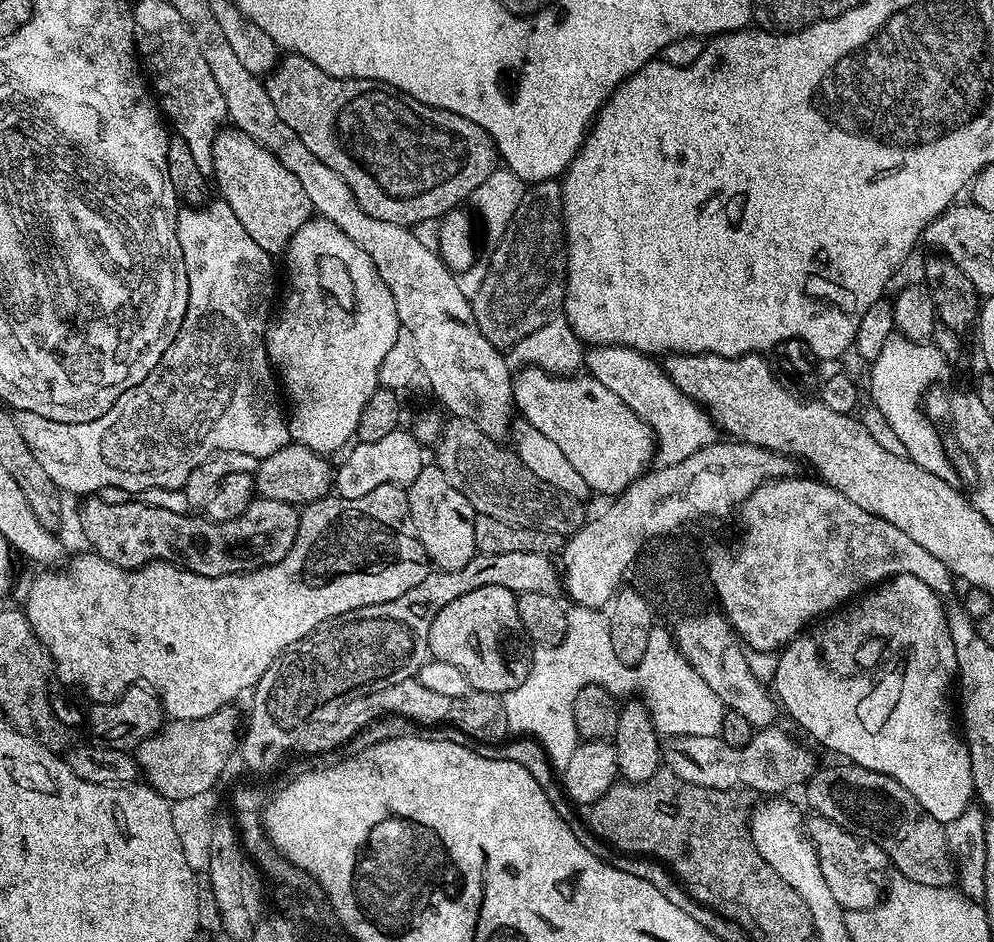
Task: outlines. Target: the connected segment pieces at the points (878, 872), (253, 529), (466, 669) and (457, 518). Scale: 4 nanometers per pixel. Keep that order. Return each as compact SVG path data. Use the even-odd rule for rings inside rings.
M813 815L811 819L807 821L806 831L816 845L822 878L826 878L830 894L834 894L840 907L848 912L866 912L875 908L886 892L884 871L889 871L890 868L888 857L875 843L858 842L851 832L826 818Z
M100 498L85 499L88 501L81 506L80 528L88 539L87 547L119 568L139 568L141 564L167 557L168 551L172 551L173 557L184 556L185 565L198 566L204 576L252 572L255 568L264 568L267 564L286 558L288 543L294 535L294 525L300 520L295 503L260 502L255 505L254 511L244 512L232 521L217 522L200 514L157 508L147 502L135 504L132 498L125 499L128 500L125 504L111 504L108 500L96 499ZM255 512L261 516L261 529L252 524L256 520ZM276 523L280 523L280 528L272 529L272 524ZM212 560L225 560L228 564L212 564Z
M491 584L470 590L462 594L462 598L454 598L454 602L442 606L428 635L431 659L458 666L458 670L462 670L469 685L477 692L503 694L522 686L528 677L529 661L520 660L515 664L504 653L504 644L512 640L511 628L515 629L518 624L516 598L517 593L510 589L500 584Z
M432 462L421 467L418 478L407 485L406 491L410 527L423 546L431 567L449 573L465 568L478 555L474 542L474 522L478 513L472 503L446 482L446 474Z

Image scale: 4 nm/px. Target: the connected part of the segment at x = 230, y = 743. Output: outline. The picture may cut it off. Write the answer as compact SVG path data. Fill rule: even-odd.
M216 716L170 720L150 738L144 739L134 750L134 759L147 785L169 802L205 797L219 780L238 744L237 734L214 728L216 722Z

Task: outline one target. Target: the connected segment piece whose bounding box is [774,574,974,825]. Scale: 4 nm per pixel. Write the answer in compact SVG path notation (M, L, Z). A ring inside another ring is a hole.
M907 574L893 575L891 578L885 579L879 586L865 591L863 595L852 602L857 602L857 604L849 603L847 606L841 607L835 614L829 615L823 622L820 622L825 622L825 624L817 623L815 625L815 628L817 627L816 636L812 633L812 630L805 630L788 641L786 647L779 653L779 656L781 655L780 661L776 664L775 699L782 705L783 711L785 708L822 747L837 752L840 755L837 757L843 758L845 761L894 778L903 788L910 790L910 794L914 794L917 804L923 806L933 818L944 825L962 814L974 800L972 767L970 766L968 746L962 739L957 725L956 728L952 725L952 716L954 720L953 709L952 712L948 709L948 691L951 688L953 691L957 675L954 642L948 629L949 613L944 612L945 601L937 596L934 590L930 590L930 586L926 586L926 582L922 582L922 578L914 578Z

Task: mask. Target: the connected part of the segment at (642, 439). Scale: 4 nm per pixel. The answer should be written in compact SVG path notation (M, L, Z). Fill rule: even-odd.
M527 367L518 372L512 385L515 411L566 454L570 466L584 479L585 489L615 498L644 475L654 460L654 433L614 390L606 390L587 374L559 378L538 367Z

